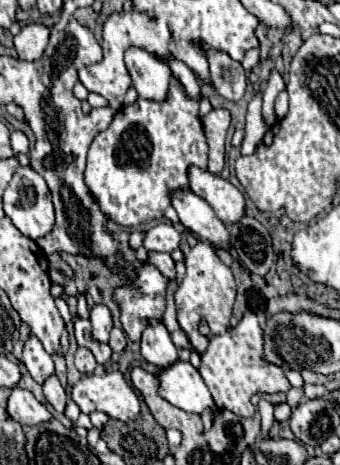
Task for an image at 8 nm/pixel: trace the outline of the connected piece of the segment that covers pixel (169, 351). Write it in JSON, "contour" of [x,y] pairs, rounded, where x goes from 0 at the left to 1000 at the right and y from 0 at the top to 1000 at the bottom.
{"contour":[[[426,690],[426,712],[415,725],[415,763],[462,789],[491,789],[491,781],[509,781],[521,772],[521,746],[509,742],[479,690]]]}

